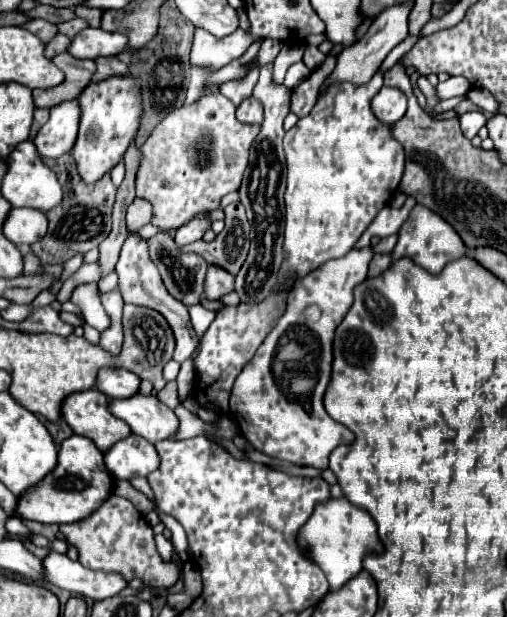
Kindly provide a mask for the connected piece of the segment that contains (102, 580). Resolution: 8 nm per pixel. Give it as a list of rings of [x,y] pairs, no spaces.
[[[51,547],[47,557],[41,559],[41,563],[43,563],[43,583],[55,585],[73,595],[107,599],[127,587],[127,581],[121,575],[85,569],[81,563],[71,561],[67,555],[61,555]]]

